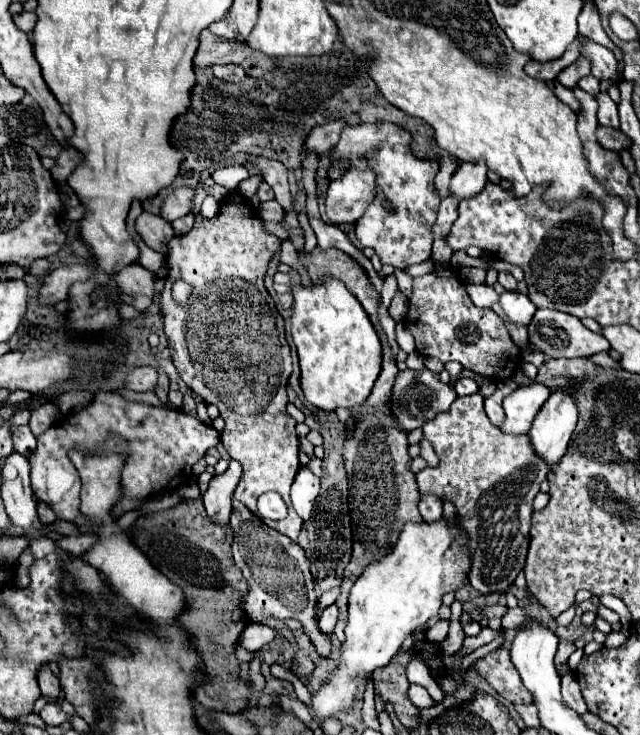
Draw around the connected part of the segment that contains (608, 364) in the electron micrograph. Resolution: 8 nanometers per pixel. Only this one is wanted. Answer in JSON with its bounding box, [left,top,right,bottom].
[590,352,621,368]

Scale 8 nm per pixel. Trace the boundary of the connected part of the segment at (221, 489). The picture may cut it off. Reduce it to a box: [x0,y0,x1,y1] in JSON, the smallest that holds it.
[202,460,242,526]

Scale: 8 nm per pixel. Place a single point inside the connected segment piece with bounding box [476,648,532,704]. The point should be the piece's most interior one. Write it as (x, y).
(497, 668)

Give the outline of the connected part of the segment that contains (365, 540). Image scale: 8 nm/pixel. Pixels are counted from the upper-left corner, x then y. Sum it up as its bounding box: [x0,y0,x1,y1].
[334,352,422,640]

